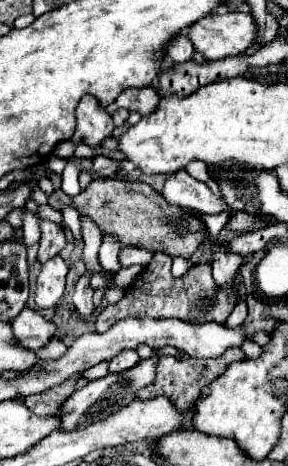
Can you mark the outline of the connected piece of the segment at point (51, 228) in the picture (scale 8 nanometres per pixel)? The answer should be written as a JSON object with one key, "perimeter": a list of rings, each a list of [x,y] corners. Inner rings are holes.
{"perimeter":[[[40,220],[40,228],[42,228],[42,236],[40,236],[38,260],[44,264],[50,258],[54,258],[56,254],[60,254],[60,250],[66,246],[66,238],[64,238],[64,232],[62,232],[60,224]]]}

